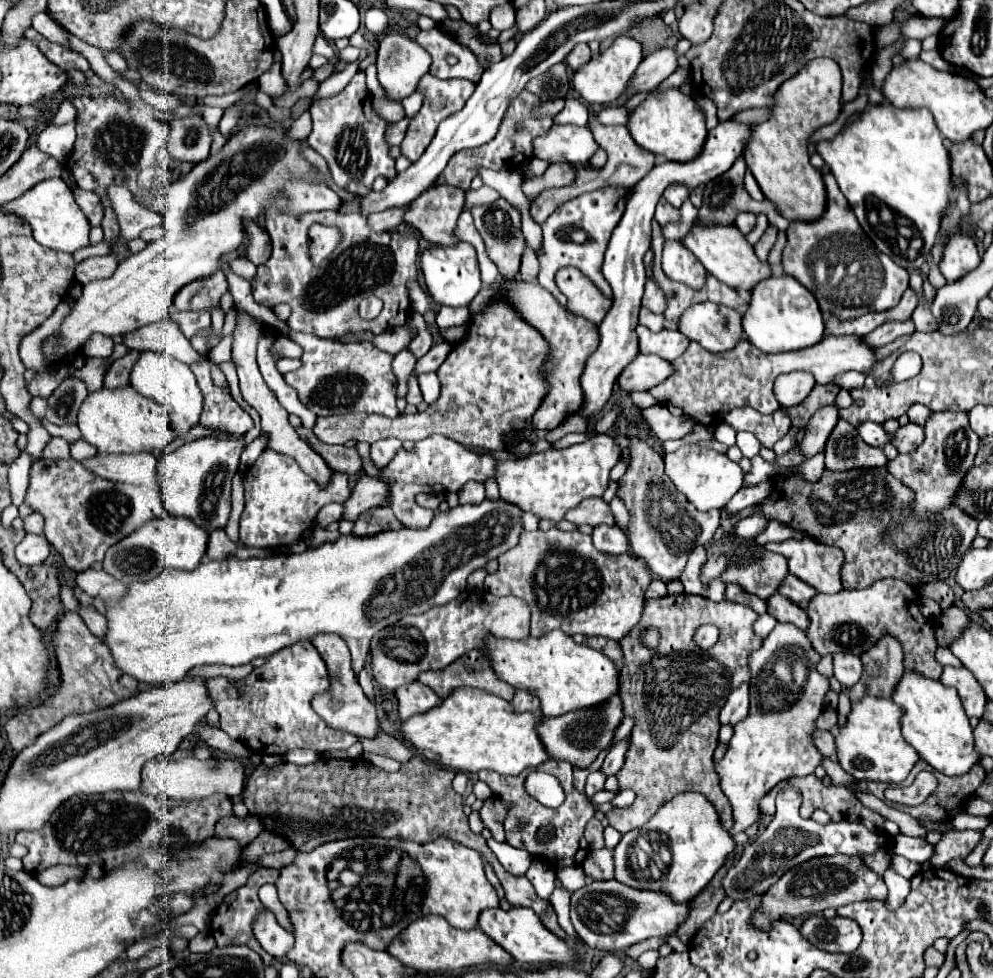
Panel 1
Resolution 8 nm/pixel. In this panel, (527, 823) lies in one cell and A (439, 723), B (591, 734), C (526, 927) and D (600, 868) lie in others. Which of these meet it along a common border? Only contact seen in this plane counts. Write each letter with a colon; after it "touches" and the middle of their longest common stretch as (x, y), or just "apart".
A: touches (501, 773)
B: touches (562, 760)
C: apart
D: touches (585, 856)

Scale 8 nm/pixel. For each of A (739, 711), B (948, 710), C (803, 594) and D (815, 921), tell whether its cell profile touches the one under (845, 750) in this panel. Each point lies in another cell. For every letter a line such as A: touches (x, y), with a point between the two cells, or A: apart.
A: apart
B: touches (900, 729)
C: apart
D: apart

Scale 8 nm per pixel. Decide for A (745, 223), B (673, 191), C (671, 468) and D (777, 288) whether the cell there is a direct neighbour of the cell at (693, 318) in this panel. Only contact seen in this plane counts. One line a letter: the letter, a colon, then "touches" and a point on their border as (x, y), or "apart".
A: apart
B: apart
C: apart
D: touches (741, 325)

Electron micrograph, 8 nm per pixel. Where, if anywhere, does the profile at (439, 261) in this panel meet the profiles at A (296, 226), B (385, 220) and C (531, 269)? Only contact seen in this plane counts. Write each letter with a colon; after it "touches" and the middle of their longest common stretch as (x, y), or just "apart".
A: touches (418, 259)
B: apart
C: apart

